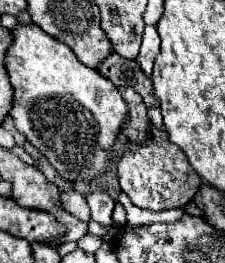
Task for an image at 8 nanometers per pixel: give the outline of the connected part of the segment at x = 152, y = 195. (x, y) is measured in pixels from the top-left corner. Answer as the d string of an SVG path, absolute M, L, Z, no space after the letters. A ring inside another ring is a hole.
M150 126L146 146L132 144L130 150L120 158L118 182L134 206L160 212L184 206L198 190L200 176L192 170L184 152L168 140L168 134L164 130L156 130L154 126Z

